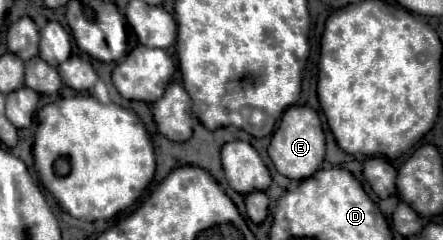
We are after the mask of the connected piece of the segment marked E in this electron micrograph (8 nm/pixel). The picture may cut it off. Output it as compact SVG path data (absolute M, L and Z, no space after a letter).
M289 106L281 118L279 128L271 138L269 156L275 168L291 180L303 180L309 178L313 172L317 172L325 158L325 134L321 126L319 136L319 114L309 106Z

